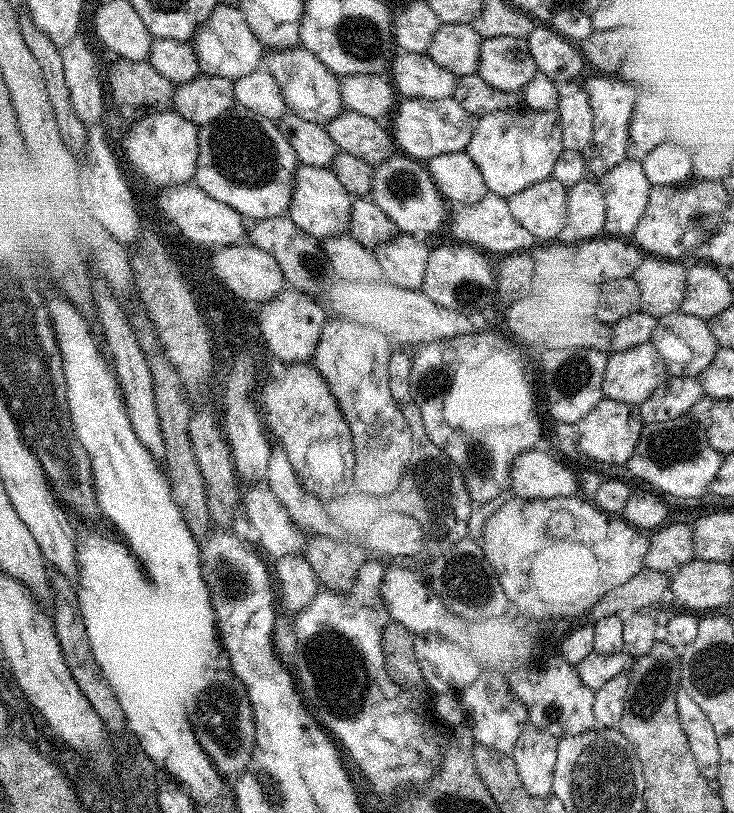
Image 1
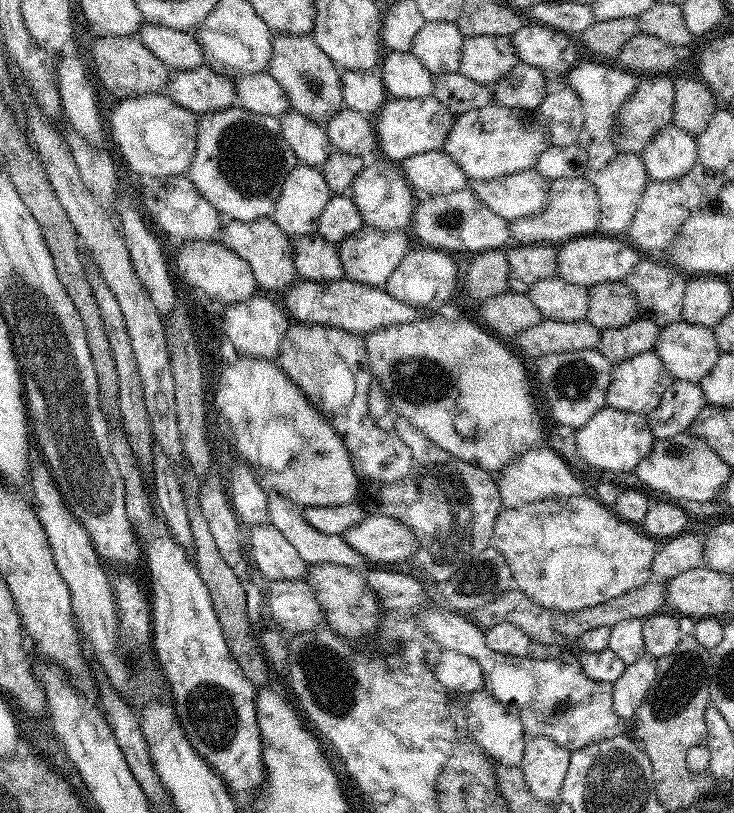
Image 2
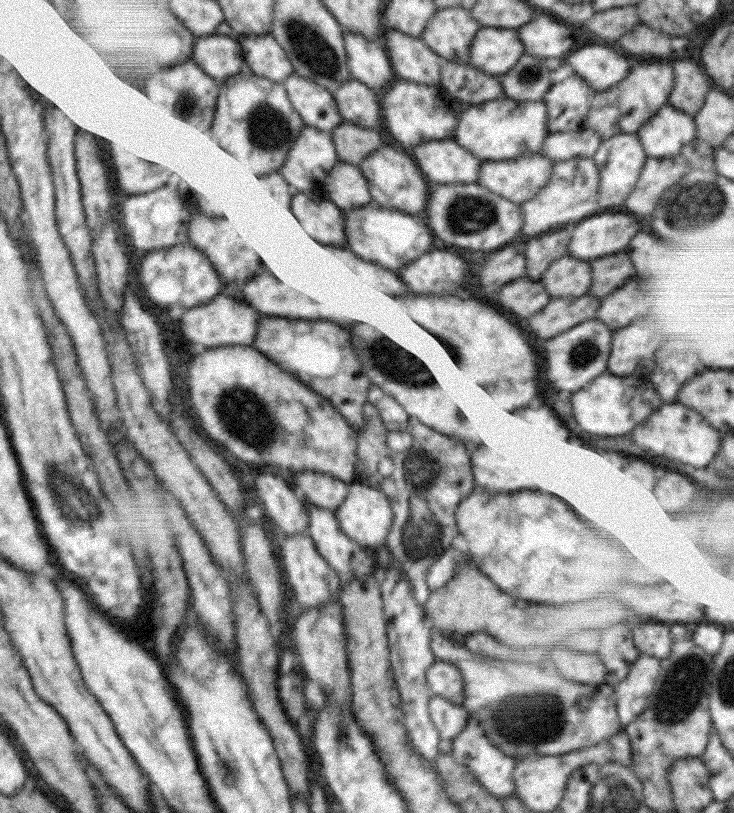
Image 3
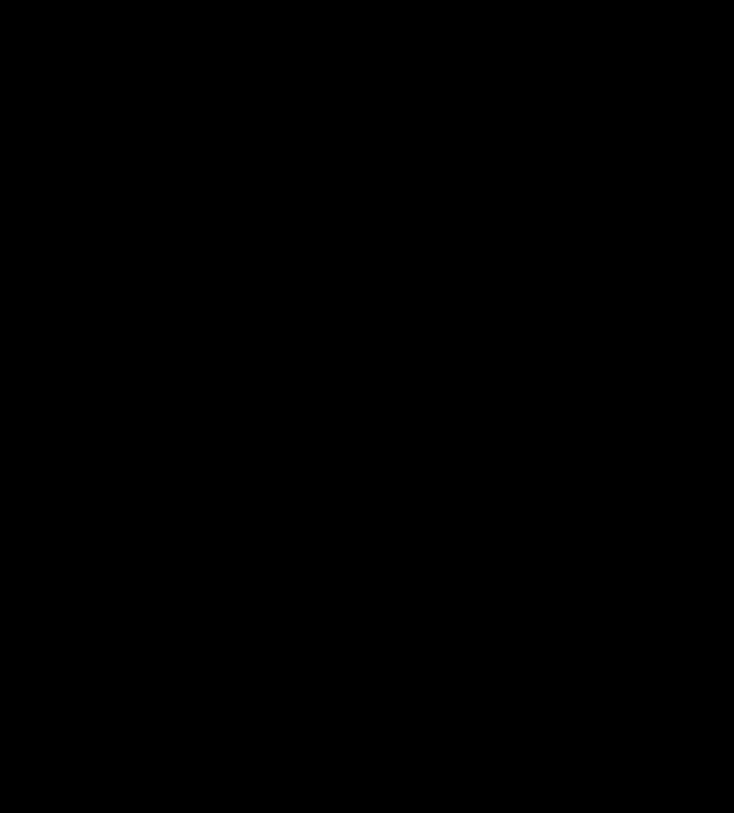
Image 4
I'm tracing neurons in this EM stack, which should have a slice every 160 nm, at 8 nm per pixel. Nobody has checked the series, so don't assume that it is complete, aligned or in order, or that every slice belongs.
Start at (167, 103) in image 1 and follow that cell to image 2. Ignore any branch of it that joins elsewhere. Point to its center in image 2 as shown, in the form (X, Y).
(127, 70)

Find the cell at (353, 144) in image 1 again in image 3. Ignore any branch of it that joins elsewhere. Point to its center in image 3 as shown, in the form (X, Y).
(357, 104)

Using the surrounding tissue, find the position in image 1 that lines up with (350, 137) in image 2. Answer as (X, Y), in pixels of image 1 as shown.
(350, 126)

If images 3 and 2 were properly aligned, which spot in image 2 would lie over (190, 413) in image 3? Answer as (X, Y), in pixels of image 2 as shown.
(205, 416)

